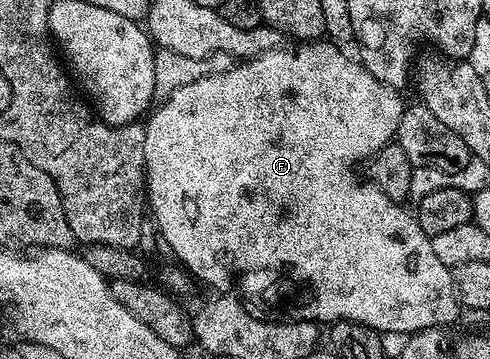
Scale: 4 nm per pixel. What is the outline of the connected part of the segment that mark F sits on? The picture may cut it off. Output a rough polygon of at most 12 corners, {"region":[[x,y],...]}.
{"region":[[339,44],[145,120],[195,280],[290,267],[326,325],[449,328],[454,272],[358,176],[404,102]]}

